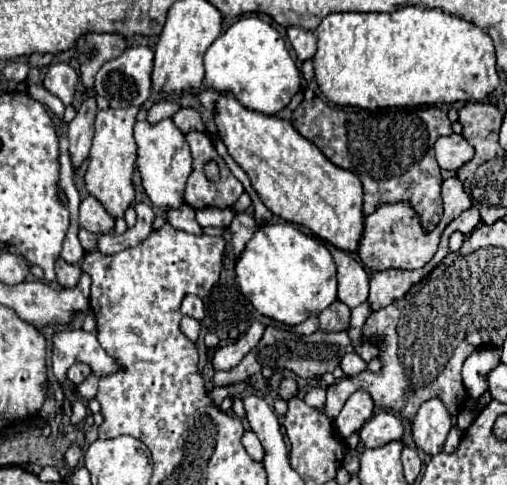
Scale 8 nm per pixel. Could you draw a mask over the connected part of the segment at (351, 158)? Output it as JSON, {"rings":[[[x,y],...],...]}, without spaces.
{"rings":[[[319,97],[303,101],[293,111],[295,129],[315,143],[323,155],[337,167],[355,173],[365,191],[365,215],[379,203],[409,201],[421,217],[423,227],[431,231],[443,215],[441,169],[435,161],[433,145],[439,137],[451,135],[447,111],[439,107],[391,107],[391,109],[353,109],[337,107]]]}

